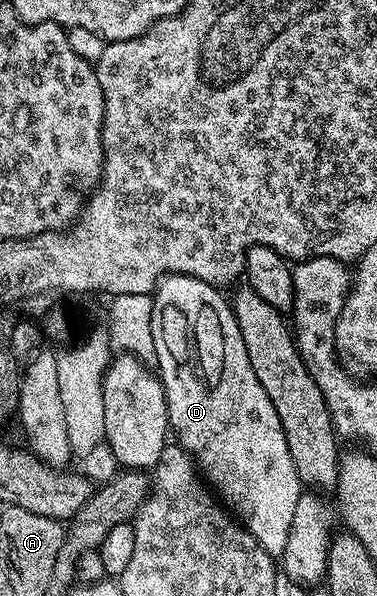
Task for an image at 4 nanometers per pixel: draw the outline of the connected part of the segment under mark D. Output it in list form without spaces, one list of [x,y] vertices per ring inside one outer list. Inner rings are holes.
[[[170,273],[160,280],[150,297],[152,333],[154,351],[156,352],[154,365],[158,370],[160,382],[164,385],[164,398],[168,404],[168,427],[174,434],[180,448],[192,456],[203,480],[215,490],[219,500],[239,518],[244,528],[250,531],[250,535],[254,535],[254,539],[258,539],[258,543],[273,559],[280,559],[283,558],[286,551],[286,539],[290,535],[290,523],[294,523],[294,511],[298,507],[302,482],[294,467],[294,459],[290,459],[290,447],[286,447],[286,431],[282,431],[278,411],[274,411],[274,403],[270,403],[270,395],[266,395],[266,391],[262,391],[262,383],[258,383],[258,375],[254,375],[254,367],[250,367],[250,355],[246,355],[246,343],[242,343],[242,331],[238,331],[238,323],[236,316],[232,314],[229,298],[223,297],[220,293],[223,292],[217,286],[206,283],[202,279],[187,277],[181,273]]]

